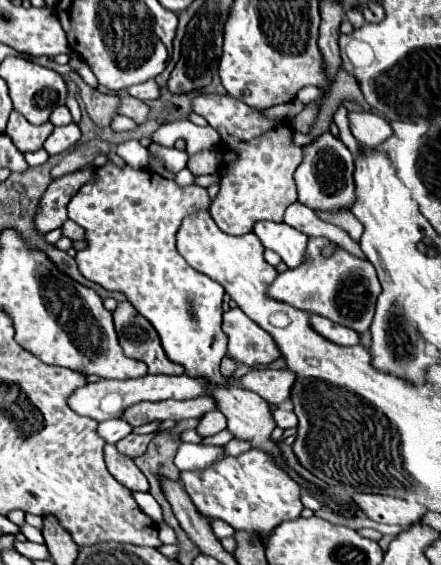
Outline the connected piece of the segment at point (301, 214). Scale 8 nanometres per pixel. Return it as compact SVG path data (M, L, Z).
M293 202L293 204L287 208L287 218L285 218L285 222L287 222L289 226L293 226L293 228L305 232L307 236L325 236L325 238L337 242L339 246L343 246L343 248L347 248L347 250L359 248L359 244L357 244L355 240L351 240L351 236L349 236L345 230L341 230L341 228L329 224L329 222L319 220L319 218L315 216L315 212L309 210L305 204Z

